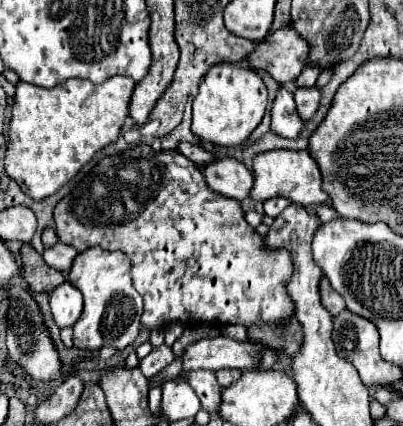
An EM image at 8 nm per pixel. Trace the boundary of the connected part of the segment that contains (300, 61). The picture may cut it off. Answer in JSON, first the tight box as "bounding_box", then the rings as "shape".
{"bounding_box":[247,25,309,83],"shape":[[[289,25],[271,33],[269,39],[263,39],[247,59],[251,61],[251,67],[269,71],[277,83],[287,83],[299,77],[307,65],[307,57],[309,43]]]}

